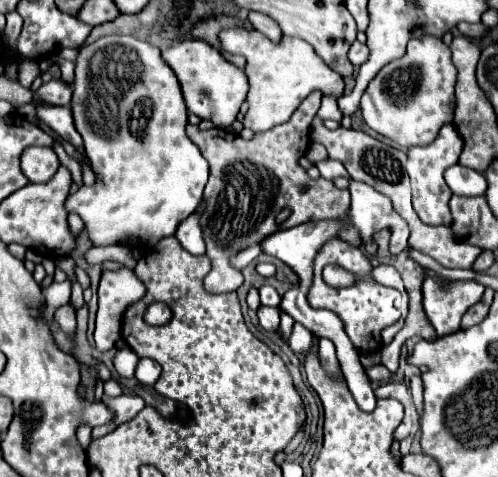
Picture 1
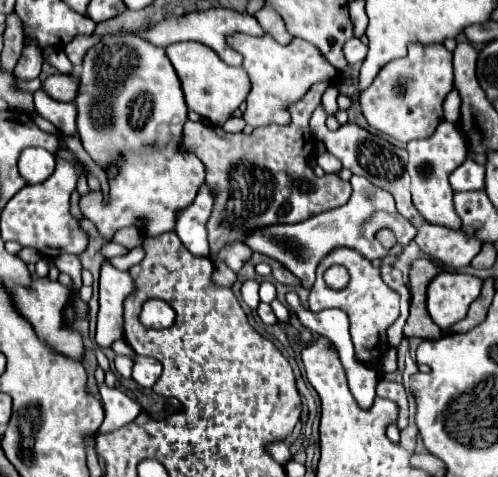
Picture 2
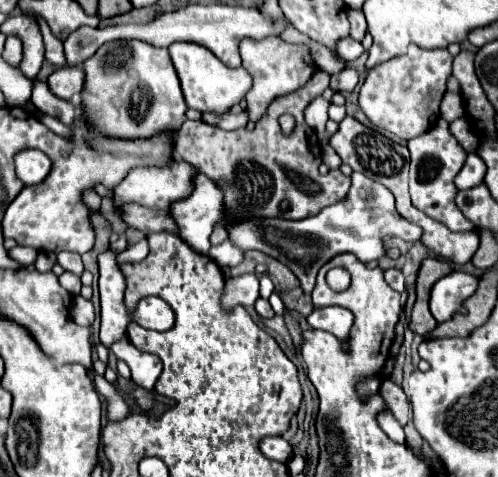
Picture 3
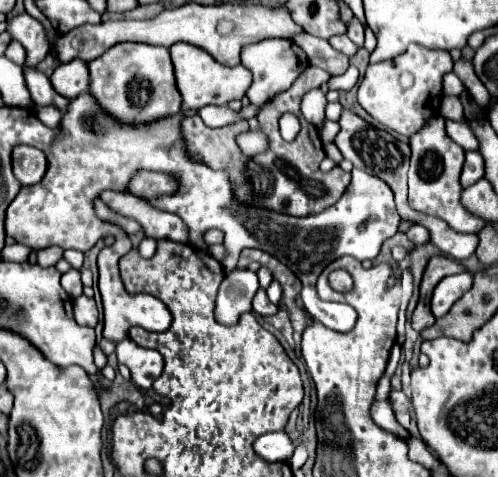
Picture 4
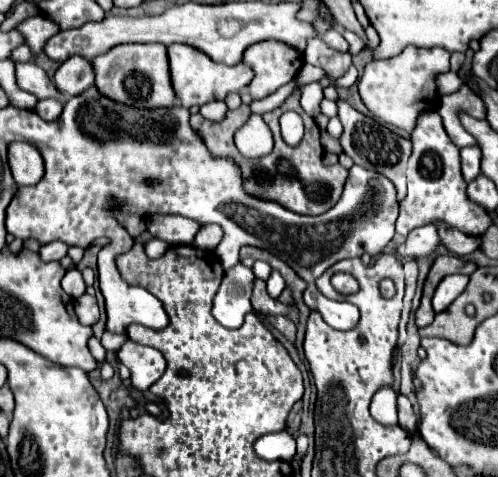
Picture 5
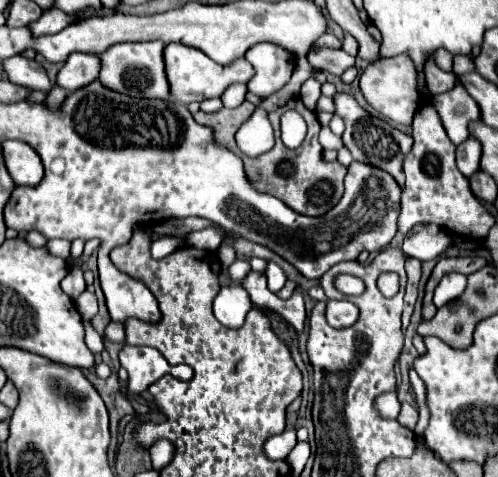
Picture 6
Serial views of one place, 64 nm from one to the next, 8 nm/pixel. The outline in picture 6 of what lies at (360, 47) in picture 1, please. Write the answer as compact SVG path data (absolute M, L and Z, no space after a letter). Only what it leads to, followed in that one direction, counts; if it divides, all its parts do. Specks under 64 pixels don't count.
M326 32L326 34L322 34L322 36L310 46L308 52L312 52L312 48L340 48L340 46L342 46L342 42L340 42L332 32Z

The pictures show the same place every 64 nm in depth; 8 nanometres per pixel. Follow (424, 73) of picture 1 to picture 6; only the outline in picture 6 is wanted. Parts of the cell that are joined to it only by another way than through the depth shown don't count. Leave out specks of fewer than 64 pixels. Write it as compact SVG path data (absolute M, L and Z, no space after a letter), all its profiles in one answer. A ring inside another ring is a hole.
M440 48L438 52L434 52L434 60L436 60L436 64L442 68L442 70L452 70L452 54L448 52L448 50L444 50L444 48ZM408 56L384 58L376 64L370 64L360 76L360 90L368 104L380 112L380 116L400 124L412 124L416 110L424 104L424 98L416 86L416 68Z

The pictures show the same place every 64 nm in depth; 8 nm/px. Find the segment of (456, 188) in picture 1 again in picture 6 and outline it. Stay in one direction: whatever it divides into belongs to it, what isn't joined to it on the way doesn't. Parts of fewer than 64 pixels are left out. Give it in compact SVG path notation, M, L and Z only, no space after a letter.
M468 136L468 140L464 144L458 144L458 148L456 148L456 164L458 164L458 170L466 178L470 178L480 168L480 154L482 154L480 142L474 136Z

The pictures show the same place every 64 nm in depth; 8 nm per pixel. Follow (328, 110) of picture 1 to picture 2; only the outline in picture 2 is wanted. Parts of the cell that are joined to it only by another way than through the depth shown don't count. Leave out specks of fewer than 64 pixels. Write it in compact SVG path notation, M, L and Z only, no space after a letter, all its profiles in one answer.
M329 86L321 98L321 103L328 116L334 116L338 111L337 97L339 91L336 86Z

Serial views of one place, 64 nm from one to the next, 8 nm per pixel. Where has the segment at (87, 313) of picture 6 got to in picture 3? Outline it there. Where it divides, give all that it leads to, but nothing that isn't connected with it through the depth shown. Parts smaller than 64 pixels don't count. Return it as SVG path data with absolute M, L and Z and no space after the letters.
M82 296L74 298L74 304L70 308L70 314L76 324L80 326L92 326L94 322L94 304Z

